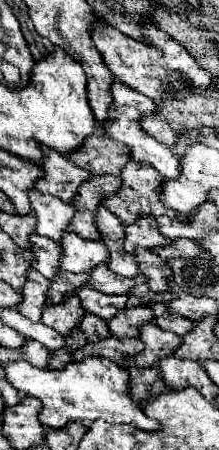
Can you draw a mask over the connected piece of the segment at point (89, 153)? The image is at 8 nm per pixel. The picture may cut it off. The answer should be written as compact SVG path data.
M85 138L83 146L67 154L67 160L91 174L113 174L119 176L123 166L129 162L127 146L119 142L107 142L107 138Z

